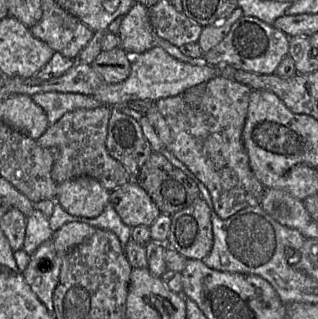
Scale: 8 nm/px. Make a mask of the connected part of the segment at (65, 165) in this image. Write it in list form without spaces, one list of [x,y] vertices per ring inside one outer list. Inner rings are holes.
[[[107,105],[67,112],[57,122],[49,125],[36,140],[41,147],[57,147],[59,149],[58,158],[52,167],[52,178],[56,184],[88,176],[96,179],[111,192],[132,181],[131,175],[125,167],[107,151],[106,137],[110,115],[111,110]]]

